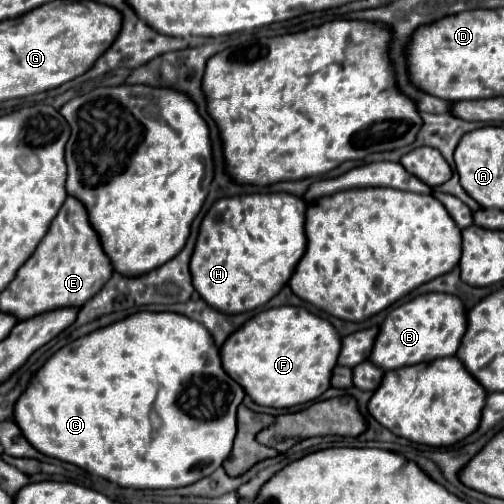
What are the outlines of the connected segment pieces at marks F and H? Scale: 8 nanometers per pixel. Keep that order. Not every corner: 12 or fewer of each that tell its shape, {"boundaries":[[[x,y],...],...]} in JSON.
{"boundaries":[[[304,307],[248,319],[220,347],[254,403],[320,397],[336,329]],[[292,193],[218,199],[190,261],[222,313],[268,303],[306,249]]]}

